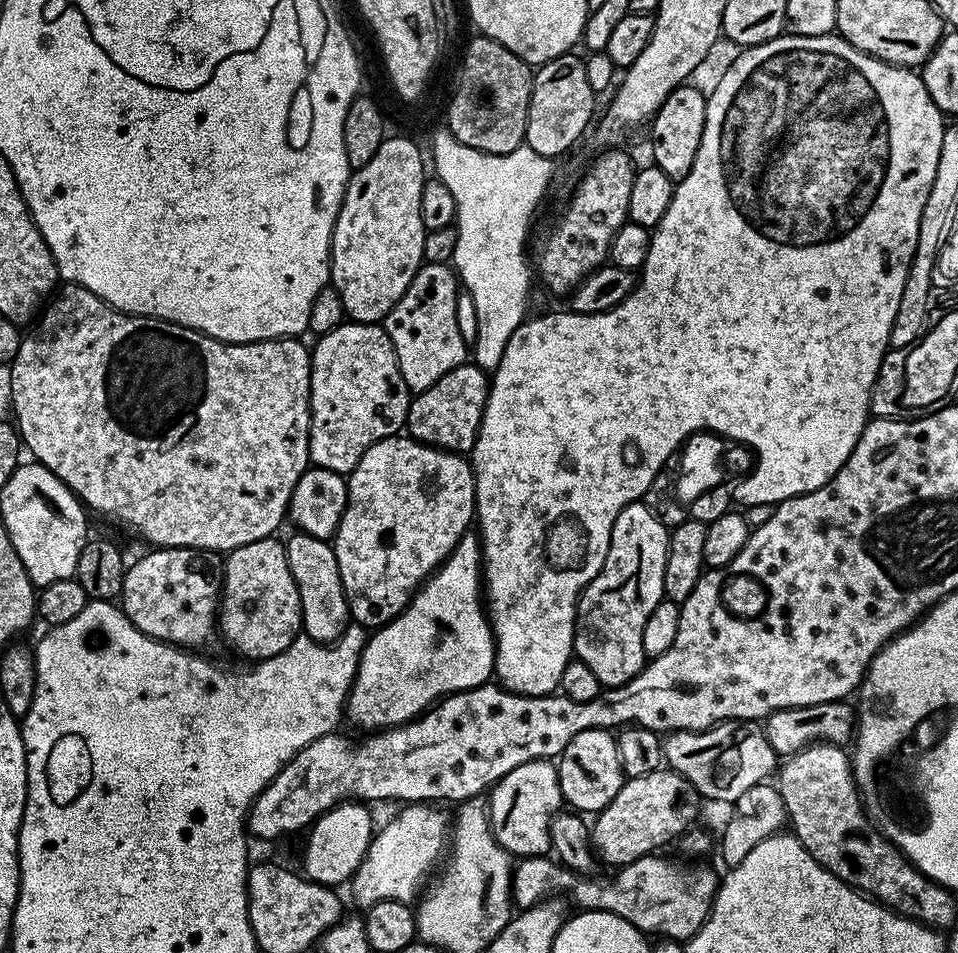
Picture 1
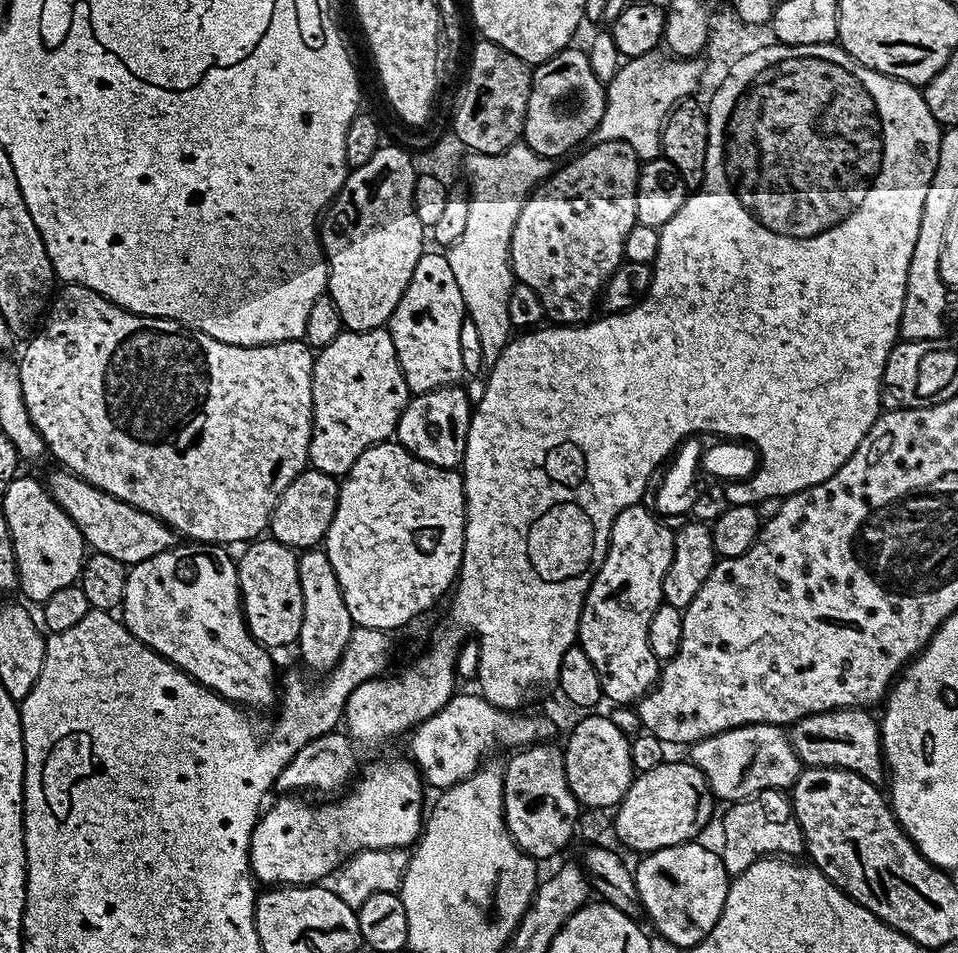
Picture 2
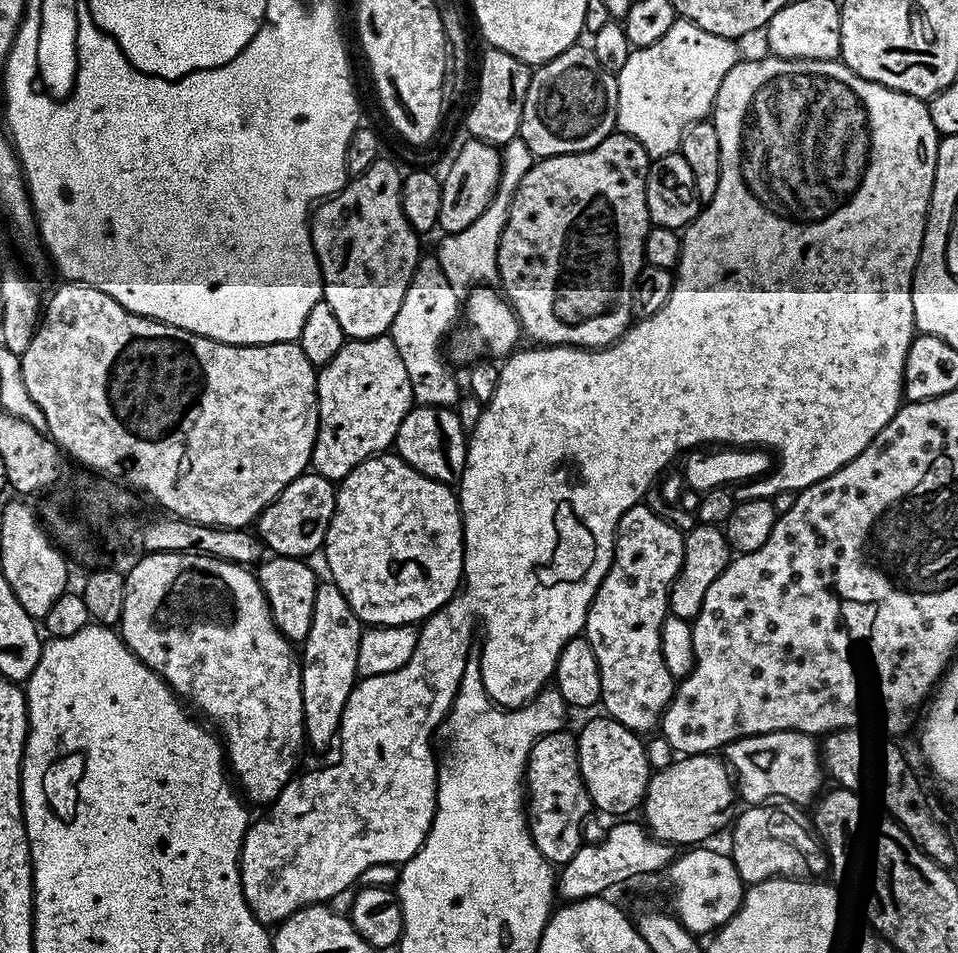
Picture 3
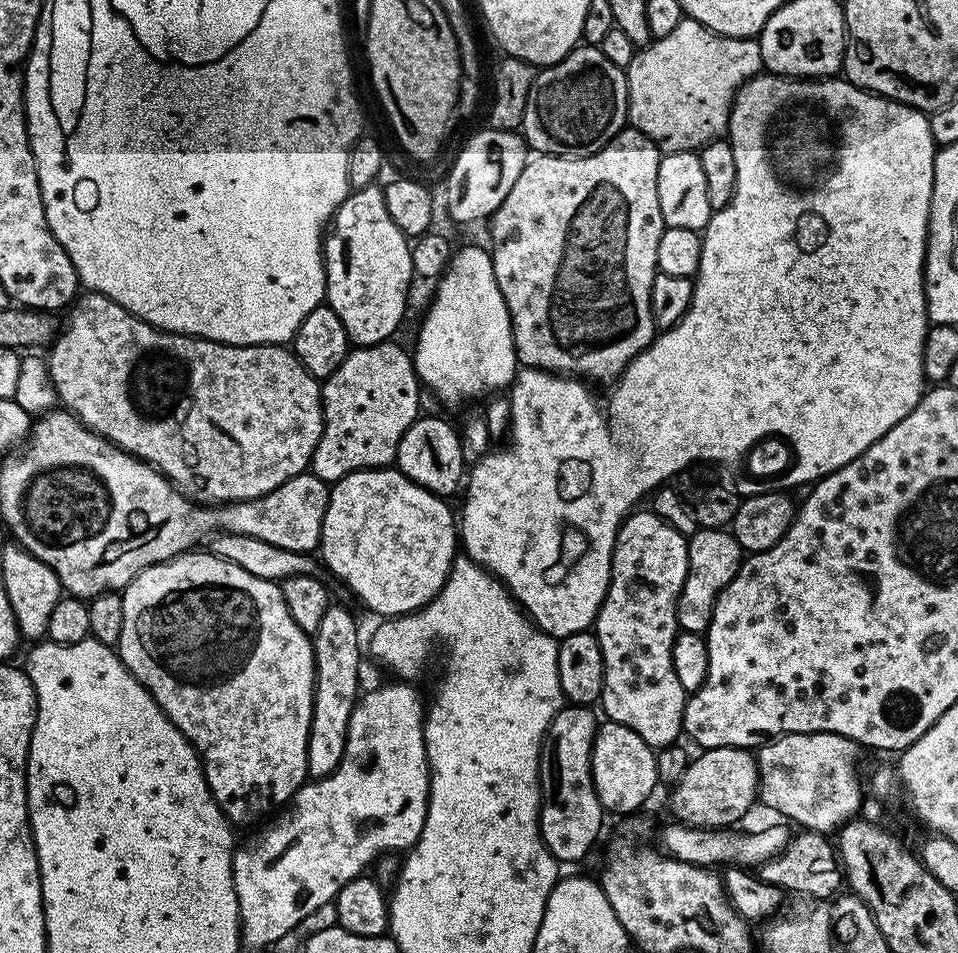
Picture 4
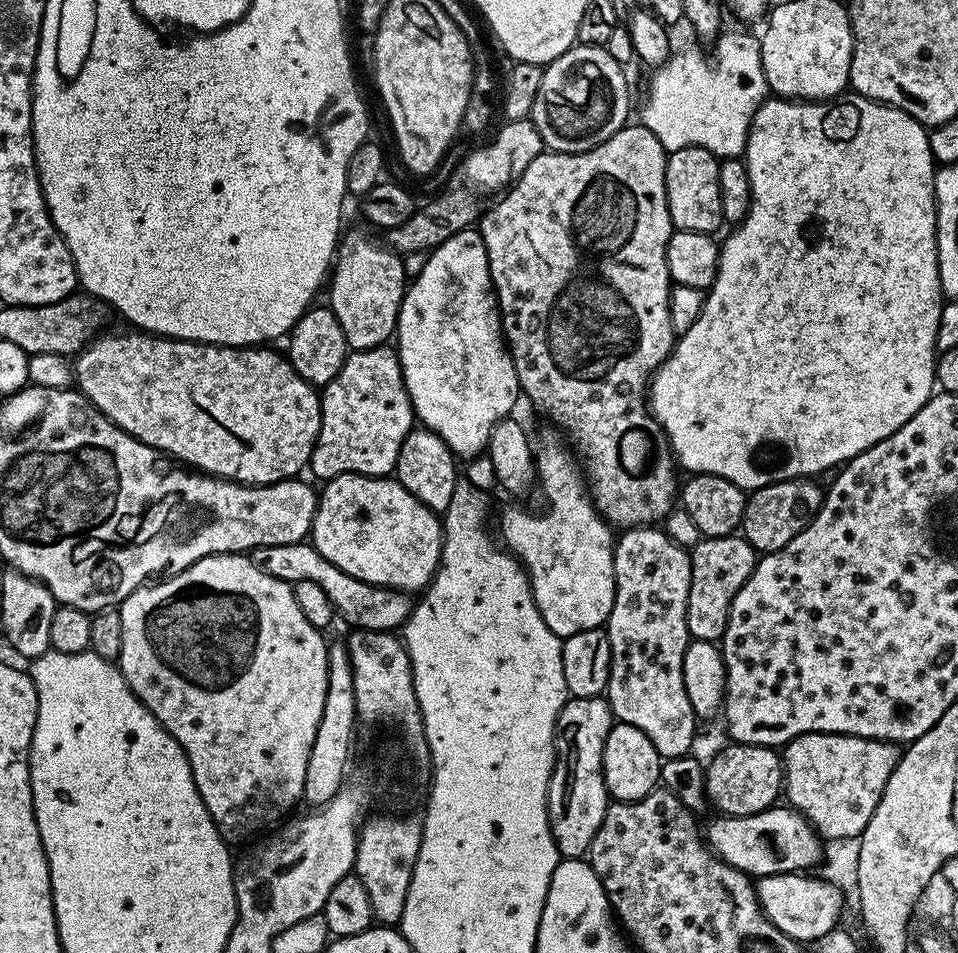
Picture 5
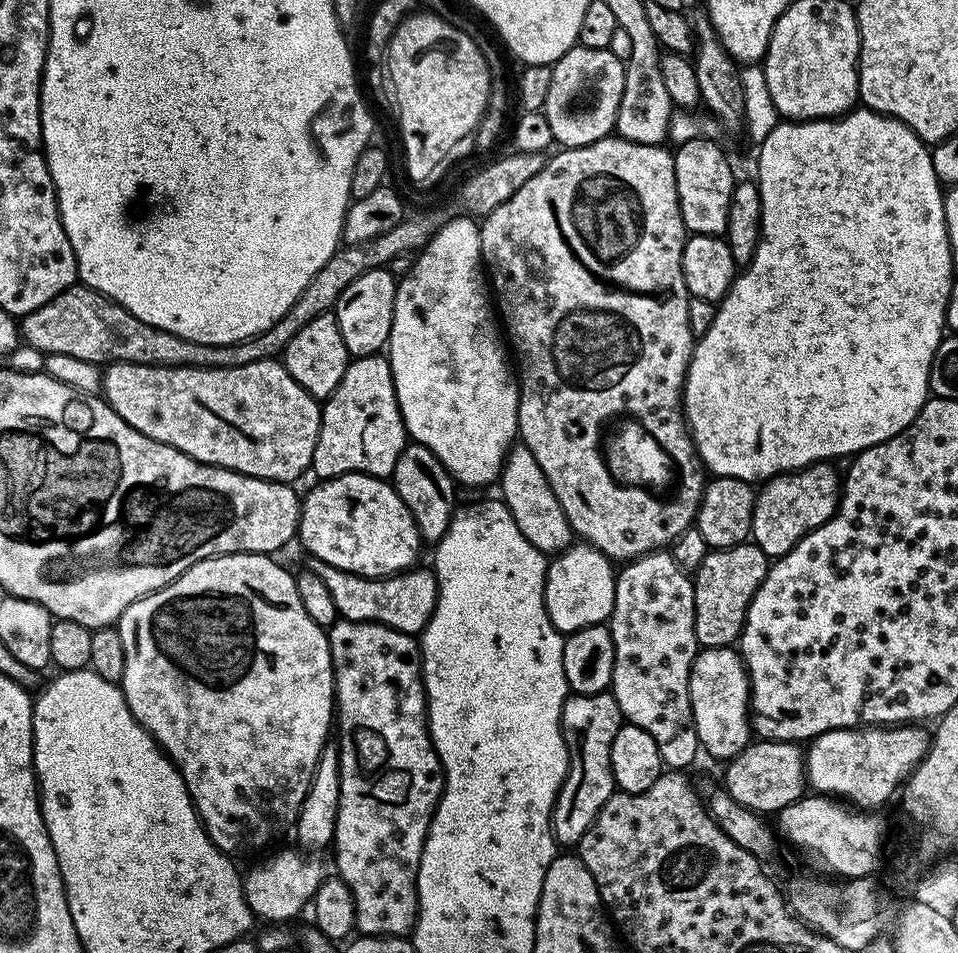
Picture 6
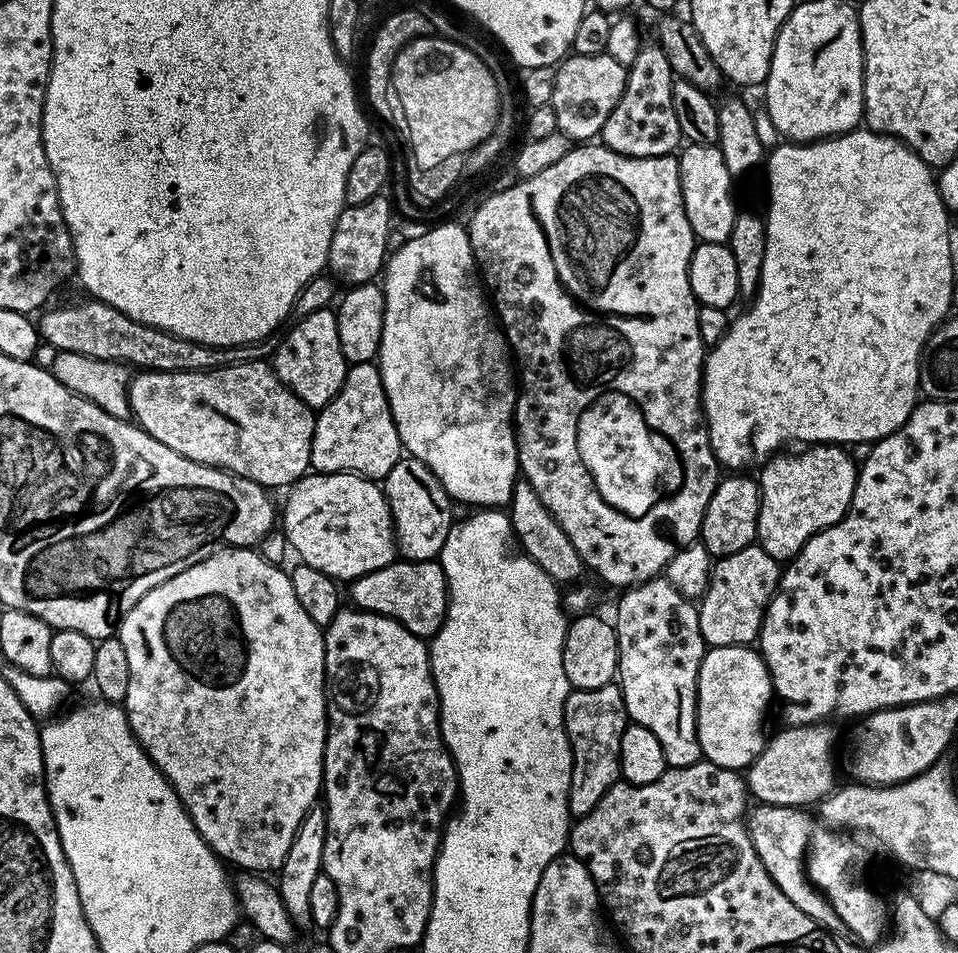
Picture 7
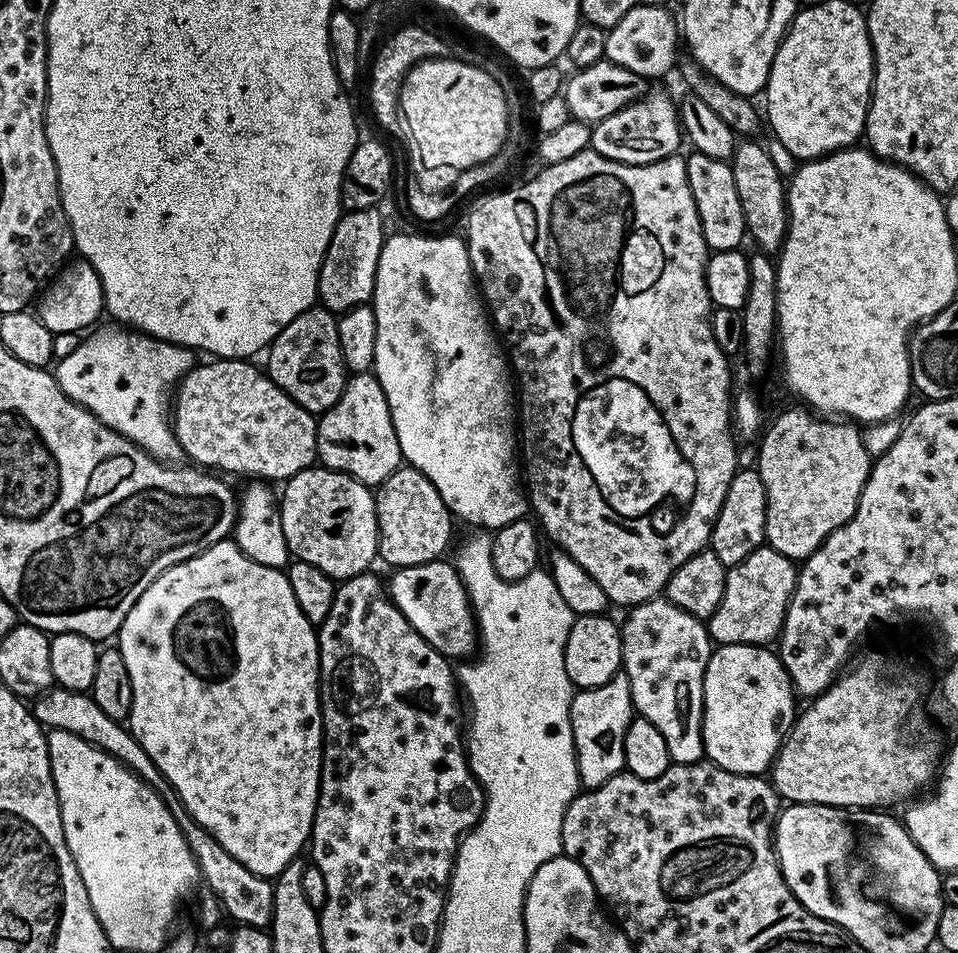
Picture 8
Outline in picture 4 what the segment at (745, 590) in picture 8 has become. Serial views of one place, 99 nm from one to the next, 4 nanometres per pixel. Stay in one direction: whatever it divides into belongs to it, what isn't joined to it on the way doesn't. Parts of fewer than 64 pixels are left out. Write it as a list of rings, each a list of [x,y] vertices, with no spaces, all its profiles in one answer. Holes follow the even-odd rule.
[[[697,527],[688,541],[688,573],[676,603],[676,622],[685,632],[707,633],[712,607],[718,594],[738,574],[742,563],[742,549],[731,531],[722,528]]]

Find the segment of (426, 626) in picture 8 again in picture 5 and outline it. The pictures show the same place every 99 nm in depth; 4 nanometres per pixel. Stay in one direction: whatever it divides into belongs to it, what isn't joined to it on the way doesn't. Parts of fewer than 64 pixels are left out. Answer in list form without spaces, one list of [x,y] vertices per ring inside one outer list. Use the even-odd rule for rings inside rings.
[[[311,542],[283,544],[269,548],[253,548],[250,559],[266,574],[282,582],[295,586],[298,582],[314,582],[326,590],[330,602],[336,607],[337,617],[356,630],[366,632],[392,632],[403,629],[408,615],[412,613],[414,600],[407,592],[396,588],[379,588],[376,584],[367,584],[334,566],[313,546]]]

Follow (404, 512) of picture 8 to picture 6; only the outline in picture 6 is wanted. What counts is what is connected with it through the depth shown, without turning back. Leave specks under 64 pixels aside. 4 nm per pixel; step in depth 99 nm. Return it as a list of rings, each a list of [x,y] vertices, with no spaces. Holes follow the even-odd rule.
[[[415,442],[409,443],[394,466],[390,483],[402,498],[402,502],[406,502],[406,510],[410,510],[418,526],[421,541],[440,541],[446,534],[451,524],[453,511],[457,507],[456,491],[458,488],[452,475],[442,466],[438,457],[426,446]]]

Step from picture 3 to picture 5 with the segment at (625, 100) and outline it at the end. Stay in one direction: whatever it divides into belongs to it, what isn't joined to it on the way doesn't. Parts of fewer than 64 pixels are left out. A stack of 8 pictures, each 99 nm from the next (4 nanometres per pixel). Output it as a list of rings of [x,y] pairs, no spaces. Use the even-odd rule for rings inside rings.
[[[727,32],[721,33],[713,43],[714,62],[700,49],[688,46],[677,49],[667,63],[651,73],[650,92],[640,122],[658,138],[665,152],[698,147],[710,150],[720,160],[739,159],[743,155],[753,114],[767,99],[770,89],[762,66],[759,37],[746,32]]]

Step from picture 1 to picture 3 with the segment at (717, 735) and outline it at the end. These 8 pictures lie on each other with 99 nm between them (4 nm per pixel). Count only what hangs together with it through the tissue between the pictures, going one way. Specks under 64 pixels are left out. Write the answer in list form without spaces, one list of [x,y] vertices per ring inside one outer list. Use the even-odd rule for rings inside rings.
[[[771,732],[735,740],[723,749],[722,756],[734,777],[739,799],[751,806],[781,796],[792,804],[811,805],[821,795],[826,781],[821,749],[812,740],[815,739],[807,732]]]

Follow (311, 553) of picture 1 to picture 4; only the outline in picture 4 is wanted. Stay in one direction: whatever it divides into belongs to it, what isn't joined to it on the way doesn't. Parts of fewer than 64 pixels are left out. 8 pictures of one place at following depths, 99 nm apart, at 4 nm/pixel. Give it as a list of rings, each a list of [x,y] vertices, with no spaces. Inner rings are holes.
[[[333,603],[311,637],[316,685],[314,686],[314,706],[310,718],[310,734],[306,746],[306,766],[312,778],[329,776],[342,762],[346,750],[346,738],[350,726],[350,714],[354,710],[360,688],[360,652],[362,656],[362,636],[356,629],[356,620],[343,608]]]

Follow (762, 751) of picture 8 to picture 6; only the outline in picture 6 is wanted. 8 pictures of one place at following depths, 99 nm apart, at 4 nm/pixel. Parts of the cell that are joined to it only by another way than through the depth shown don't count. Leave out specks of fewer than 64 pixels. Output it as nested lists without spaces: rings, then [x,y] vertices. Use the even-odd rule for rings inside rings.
[[[735,647],[726,648],[700,648],[696,654],[696,660],[692,664],[690,670],[690,682],[688,683],[688,693],[690,694],[690,702],[692,703],[692,721],[696,727],[696,736],[700,740],[701,749],[706,753],[709,752],[716,760],[727,762],[748,747],[750,743],[750,689],[748,686],[748,671],[744,668],[744,661],[740,659],[740,653]]]

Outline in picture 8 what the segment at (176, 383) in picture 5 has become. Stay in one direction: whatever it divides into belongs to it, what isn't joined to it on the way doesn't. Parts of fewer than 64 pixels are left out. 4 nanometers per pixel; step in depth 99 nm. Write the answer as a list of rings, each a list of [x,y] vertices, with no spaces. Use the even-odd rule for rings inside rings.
[[[213,359],[212,364],[197,363],[194,367],[184,375],[184,379],[180,381],[174,393],[174,407],[172,410],[172,429],[176,431],[176,440],[180,443],[181,453],[185,457],[189,456],[191,463],[196,466],[203,466],[208,470],[219,470],[224,472],[237,472],[240,476],[252,476],[248,478],[259,478],[264,482],[273,482],[272,480],[280,480],[279,482],[287,482],[291,476],[298,474],[302,470],[313,467],[317,463],[316,454],[316,425],[317,417],[313,413],[308,412],[302,406],[298,406],[298,402],[294,402],[294,398],[290,398],[290,394],[286,394],[278,385],[273,382],[270,377],[263,371],[260,372],[255,368],[255,363],[248,360],[222,360]]]

